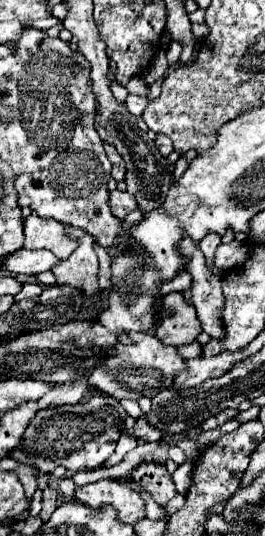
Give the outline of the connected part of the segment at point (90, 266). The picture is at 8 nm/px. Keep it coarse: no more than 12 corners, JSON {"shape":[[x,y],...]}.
{"shape":[[66,225],[78,247],[50,271],[56,283],[98,293],[98,255],[94,241]]}

